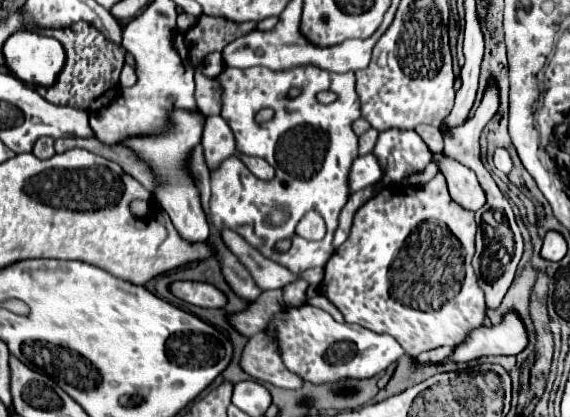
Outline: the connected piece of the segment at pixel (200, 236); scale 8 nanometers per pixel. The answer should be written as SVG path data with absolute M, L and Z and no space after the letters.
M177 110L173 112L173 130L169 134L149 136L149 138L129 138L125 142L155 170L157 178L161 180L161 186L153 196L155 200L159 200L159 206L169 214L179 236L191 244L205 242L209 236L209 224L205 220L205 212L199 202L199 190L193 184L193 178L189 178L187 166L185 166L185 158L189 156L189 150L201 142L203 122L205 122L205 116L197 116L197 112Z

